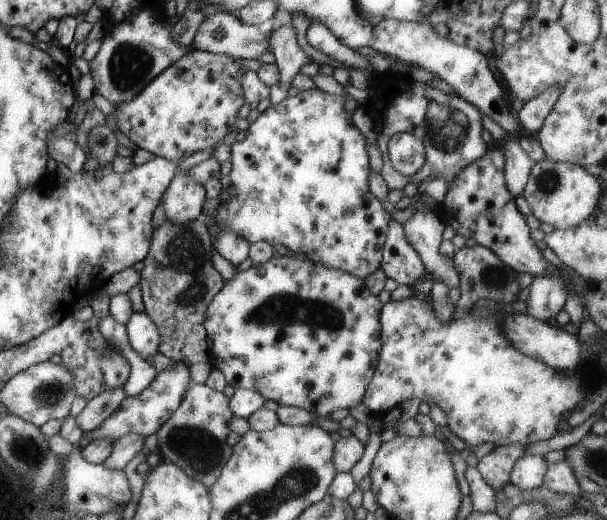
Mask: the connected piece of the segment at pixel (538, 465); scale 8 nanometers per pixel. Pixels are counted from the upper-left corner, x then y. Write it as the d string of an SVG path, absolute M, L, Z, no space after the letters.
M524 454L514 464L510 474L510 482L519 490L530 491L544 486L544 474L549 463L541 455Z

